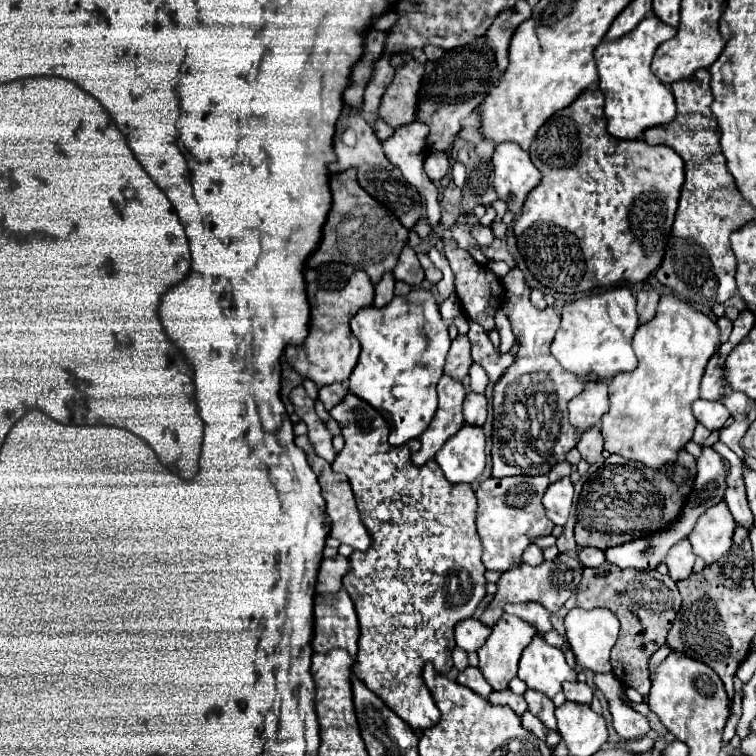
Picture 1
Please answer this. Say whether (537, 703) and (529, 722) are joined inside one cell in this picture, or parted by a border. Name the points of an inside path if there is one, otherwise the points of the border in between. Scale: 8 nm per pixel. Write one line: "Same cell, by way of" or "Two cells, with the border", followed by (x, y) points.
Two cells, with the border (527, 711), (531, 712), (534, 716), (536, 716), (536, 718), (539, 718), (548, 727), (549, 730)

